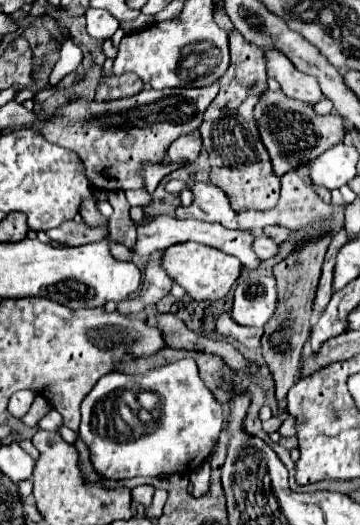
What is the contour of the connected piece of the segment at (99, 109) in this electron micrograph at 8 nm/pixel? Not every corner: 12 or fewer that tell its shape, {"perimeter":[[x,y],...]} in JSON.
{"perimeter":[[145,89],[71,101],[41,135],[93,187],[143,187],[143,165],[199,129],[219,93]]}

